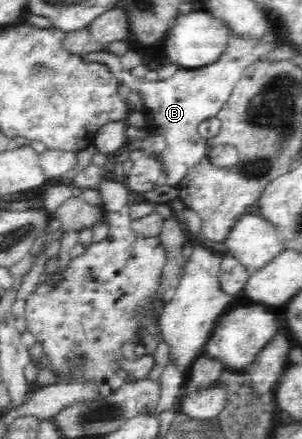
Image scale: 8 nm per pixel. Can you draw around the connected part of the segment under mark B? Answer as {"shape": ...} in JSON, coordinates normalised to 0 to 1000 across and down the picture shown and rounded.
{"shape":[[[765,73],[755,112],[722,139],[712,139],[712,146],[652,157],[599,155],[579,164],[579,171],[540,185],[454,180],[427,162],[407,157],[394,130],[361,116],[295,121],[278,128],[278,139],[341,144],[381,169],[397,191],[477,219],[487,292],[546,314],[546,339],[520,355],[533,383],[546,390],[550,419],[579,428],[606,403],[619,401],[619,390],[656,376],[659,367],[679,358],[682,317],[652,298],[659,280],[715,264],[758,228],[772,198],[791,185],[805,159],[911,109],[911,93],[901,87],[881,87],[864,100],[838,100],[831,91],[805,91]]]}

